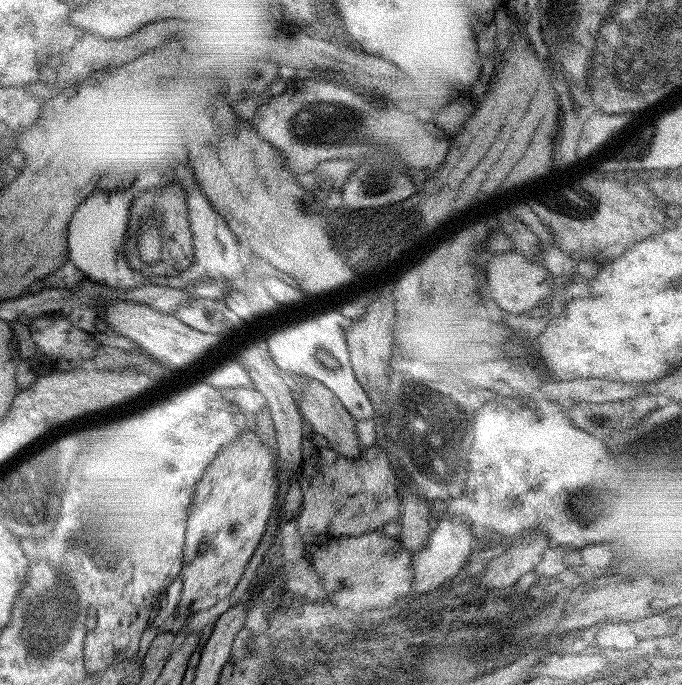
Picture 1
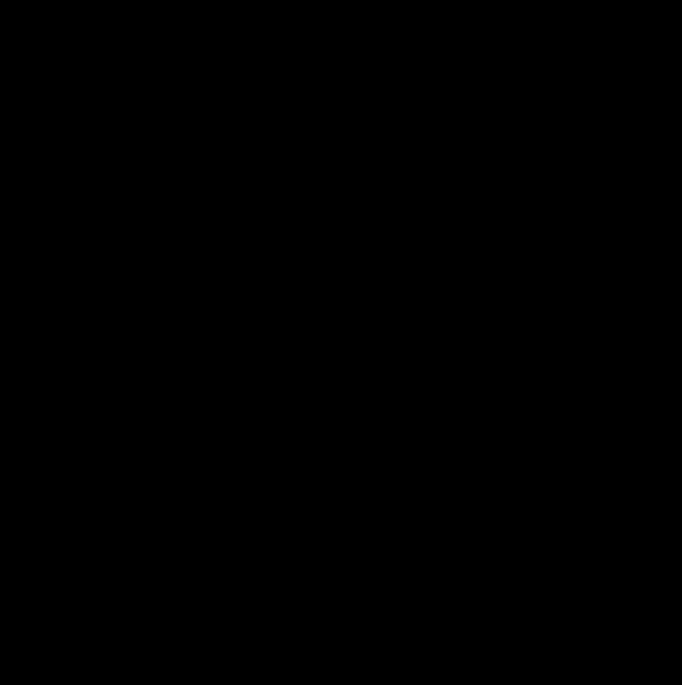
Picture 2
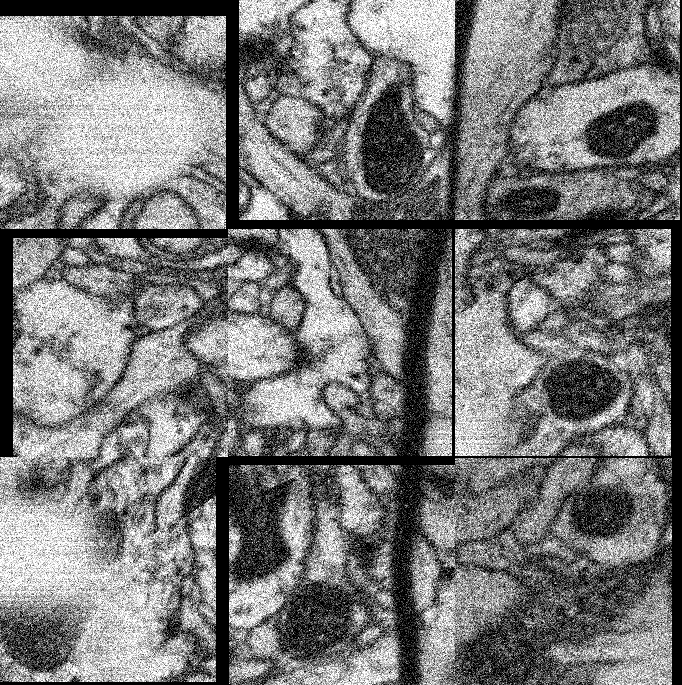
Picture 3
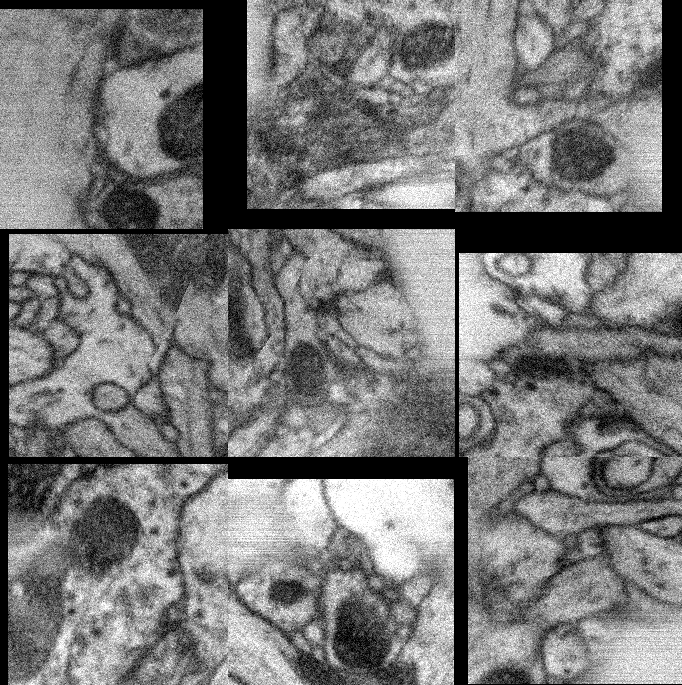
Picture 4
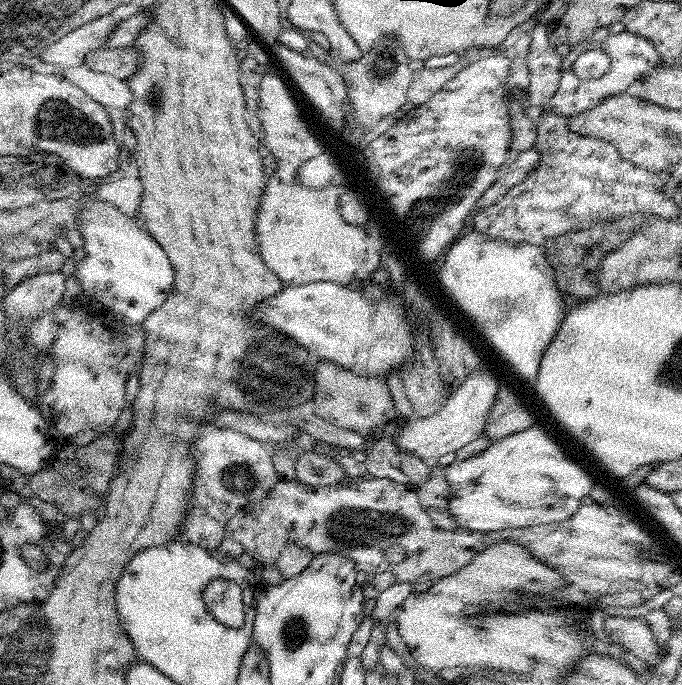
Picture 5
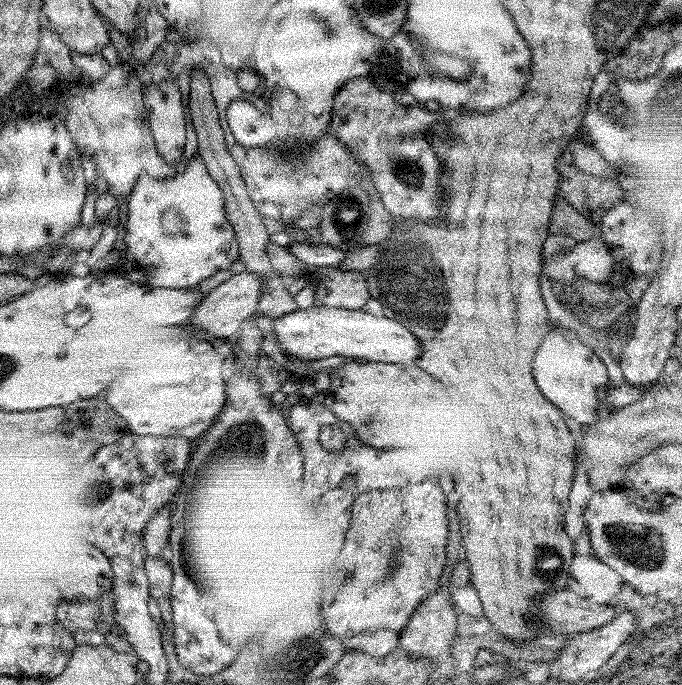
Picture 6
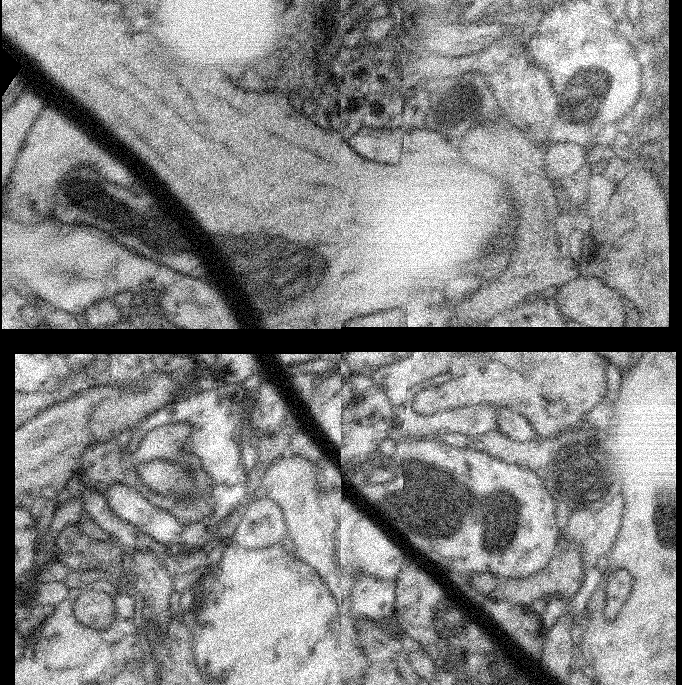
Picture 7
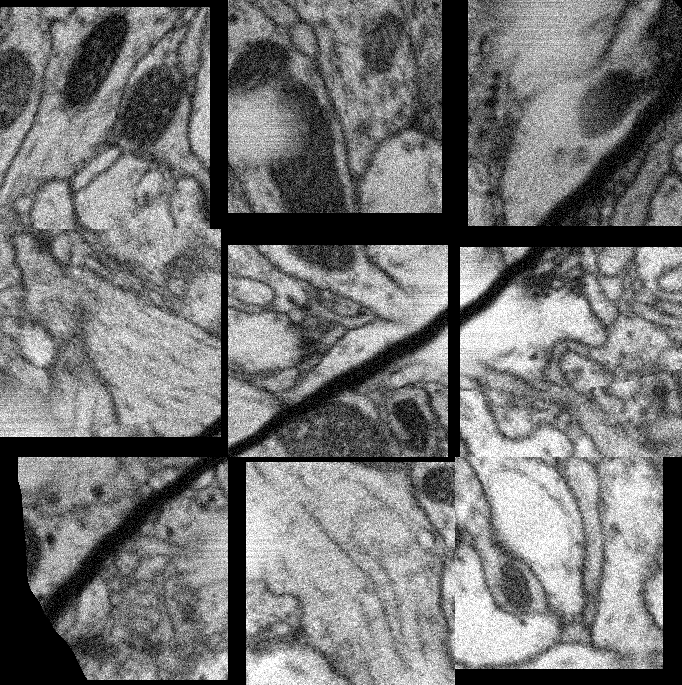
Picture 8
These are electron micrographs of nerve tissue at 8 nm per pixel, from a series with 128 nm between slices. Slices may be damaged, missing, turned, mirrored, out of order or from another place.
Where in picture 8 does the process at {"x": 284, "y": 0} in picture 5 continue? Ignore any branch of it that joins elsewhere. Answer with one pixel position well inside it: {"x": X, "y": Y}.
{"x": 96, "y": 49}

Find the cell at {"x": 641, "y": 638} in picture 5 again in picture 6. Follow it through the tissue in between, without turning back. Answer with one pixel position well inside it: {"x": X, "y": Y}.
{"x": 70, "y": 11}

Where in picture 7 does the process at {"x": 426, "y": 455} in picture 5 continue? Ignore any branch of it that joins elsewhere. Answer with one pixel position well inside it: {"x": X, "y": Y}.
{"x": 312, "y": 516}

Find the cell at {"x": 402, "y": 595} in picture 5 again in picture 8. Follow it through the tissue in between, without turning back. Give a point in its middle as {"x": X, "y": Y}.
{"x": 582, "y": 478}

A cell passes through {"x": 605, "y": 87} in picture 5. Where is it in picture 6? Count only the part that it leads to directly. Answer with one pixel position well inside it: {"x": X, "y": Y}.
{"x": 87, "y": 614}

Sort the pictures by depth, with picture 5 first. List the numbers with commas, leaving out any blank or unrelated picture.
5, 6, 8, 7, 3, 4, 1

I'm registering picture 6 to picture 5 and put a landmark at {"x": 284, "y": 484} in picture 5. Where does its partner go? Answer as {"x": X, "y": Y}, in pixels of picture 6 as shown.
{"x": 378, "y": 185}

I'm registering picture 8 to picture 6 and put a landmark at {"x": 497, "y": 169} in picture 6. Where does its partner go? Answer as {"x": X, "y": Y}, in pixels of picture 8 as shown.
{"x": 355, "y": 558}

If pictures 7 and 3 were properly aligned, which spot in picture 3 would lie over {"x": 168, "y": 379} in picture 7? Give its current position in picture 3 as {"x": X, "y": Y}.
{"x": 272, "y": 163}

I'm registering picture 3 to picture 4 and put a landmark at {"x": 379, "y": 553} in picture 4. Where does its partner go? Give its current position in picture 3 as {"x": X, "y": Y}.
{"x": 411, "y": 86}

